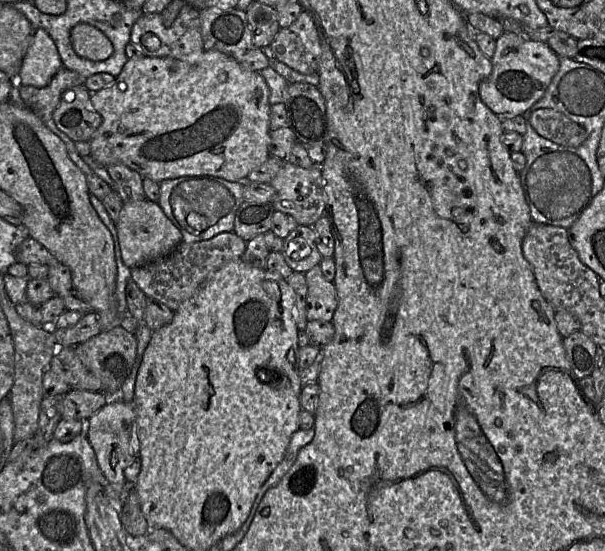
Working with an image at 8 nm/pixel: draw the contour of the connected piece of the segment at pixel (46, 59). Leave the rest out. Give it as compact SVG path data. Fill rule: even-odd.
M42 28L36 29L19 70L18 85L43 88L63 67L57 47Z

